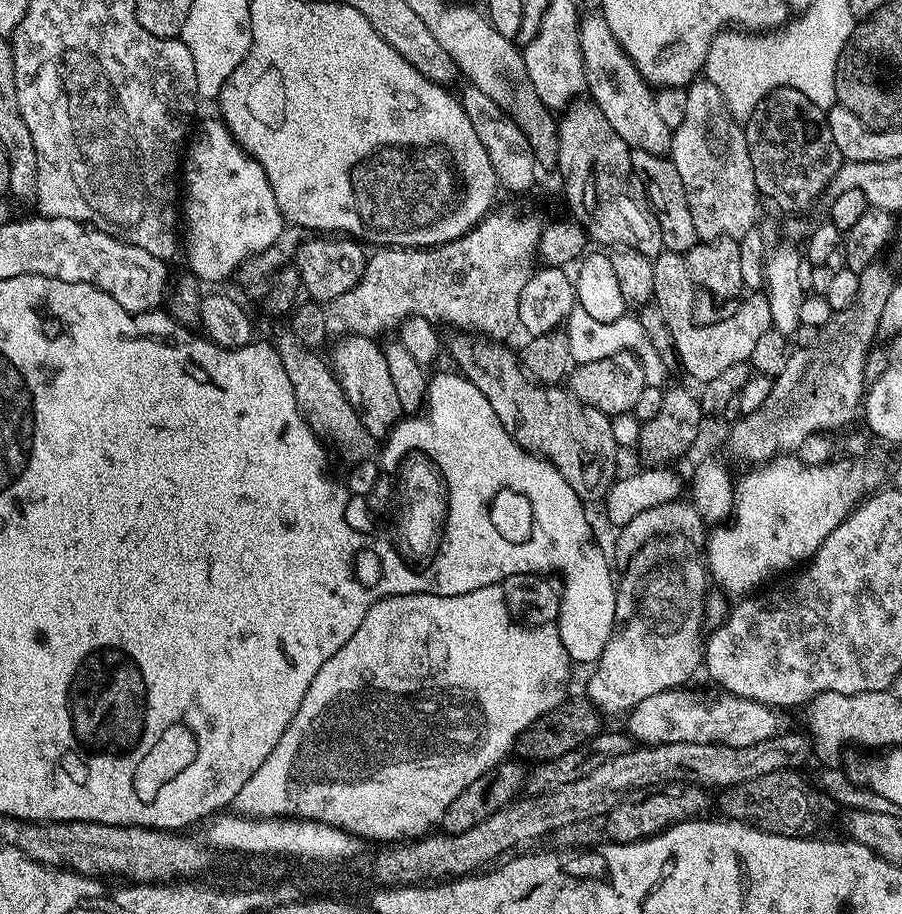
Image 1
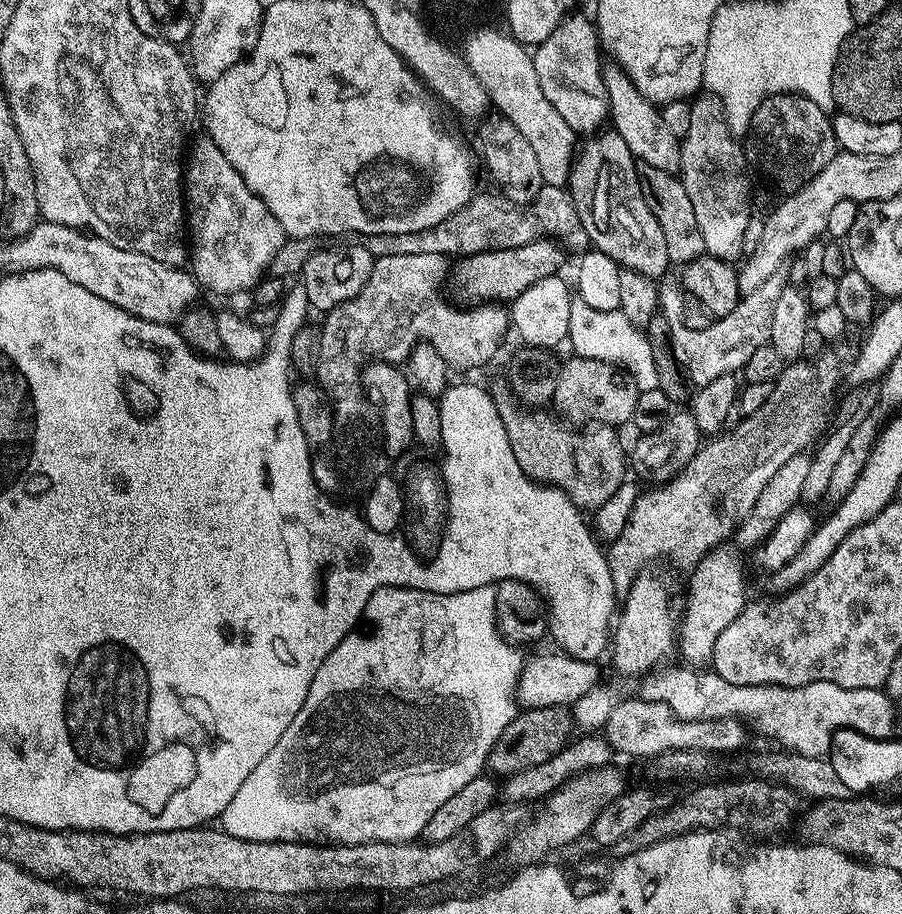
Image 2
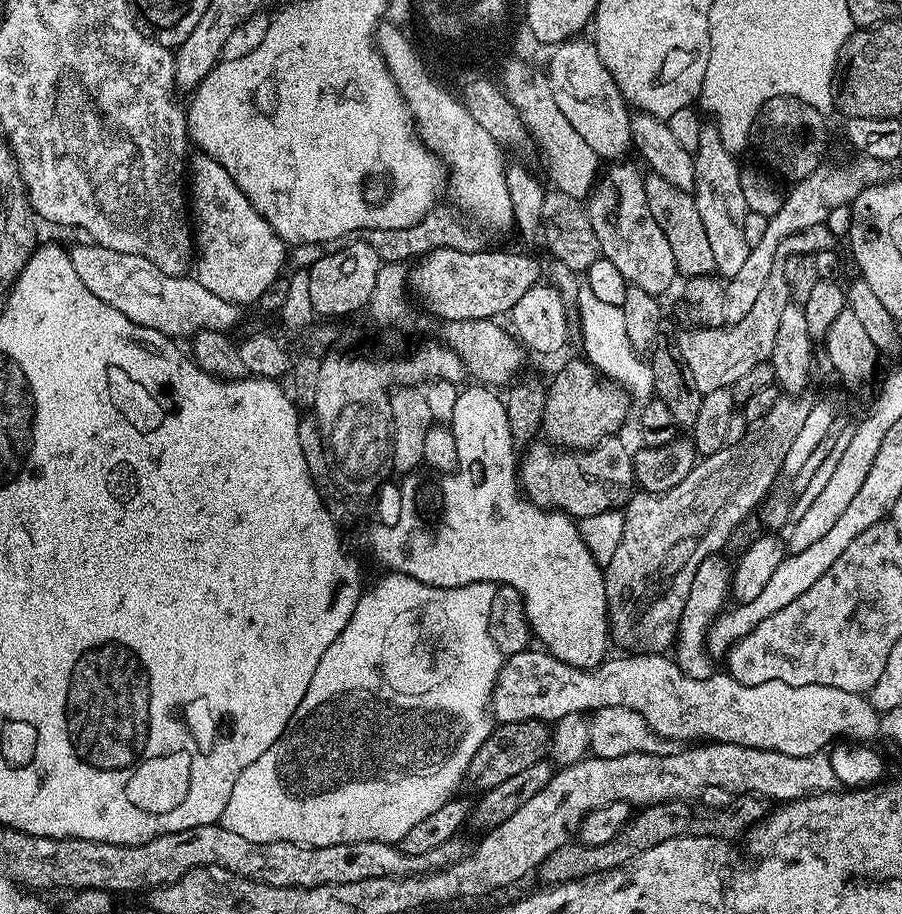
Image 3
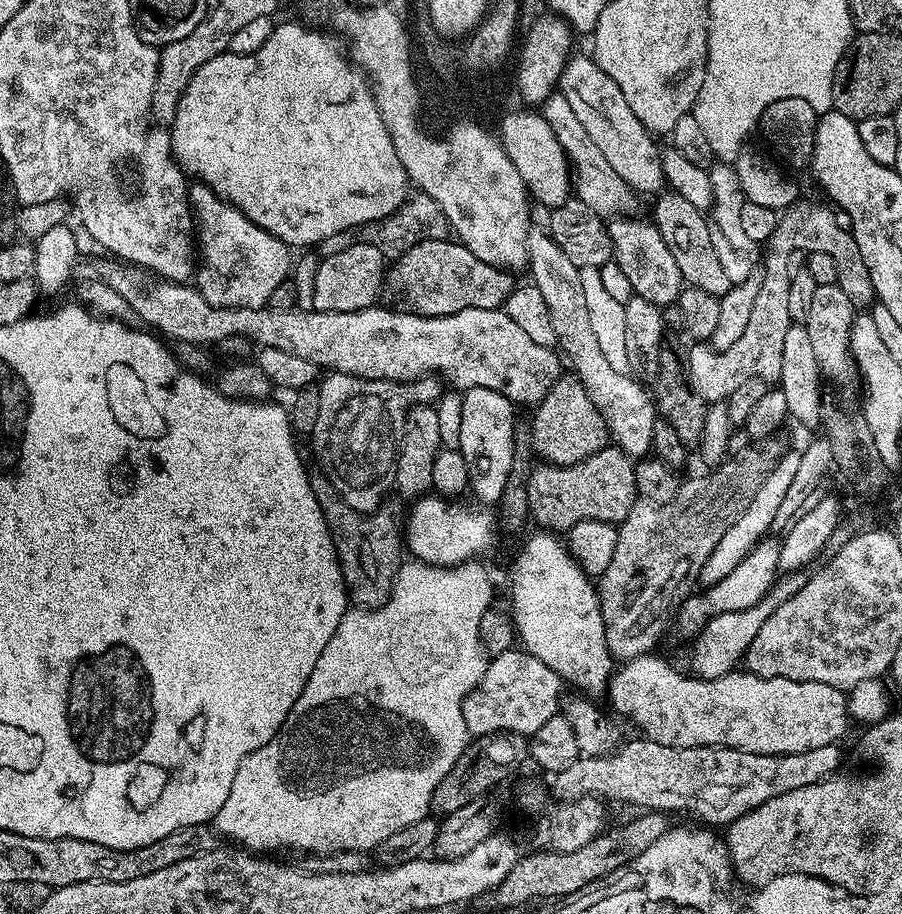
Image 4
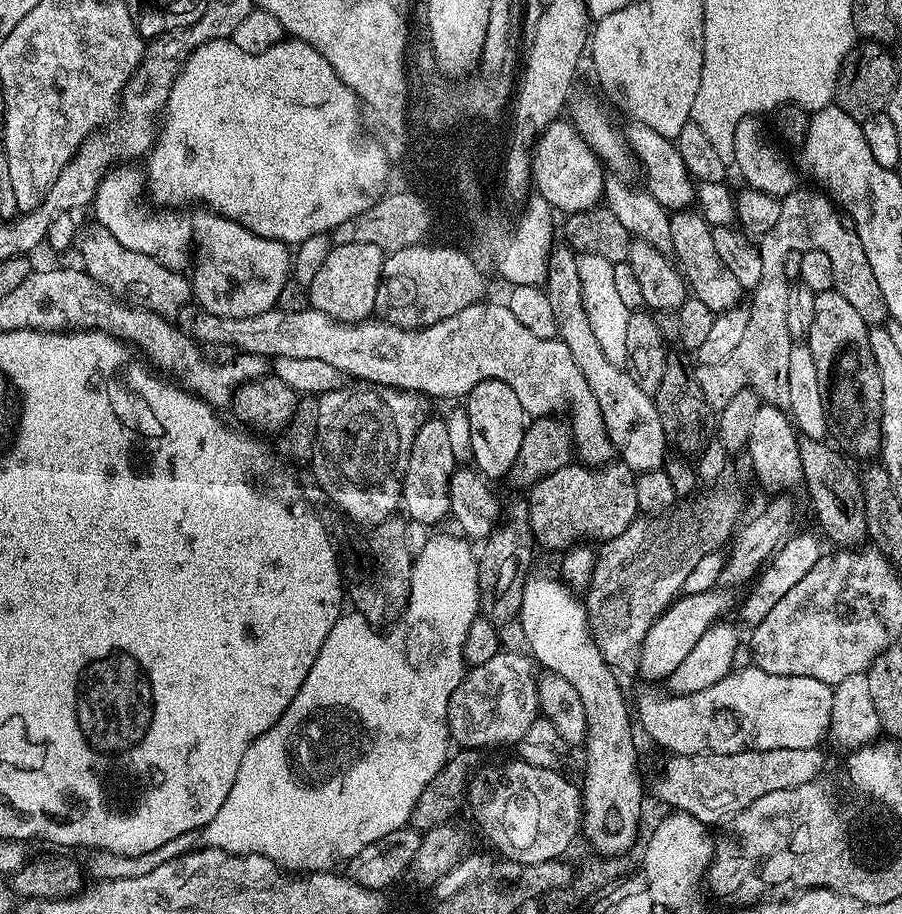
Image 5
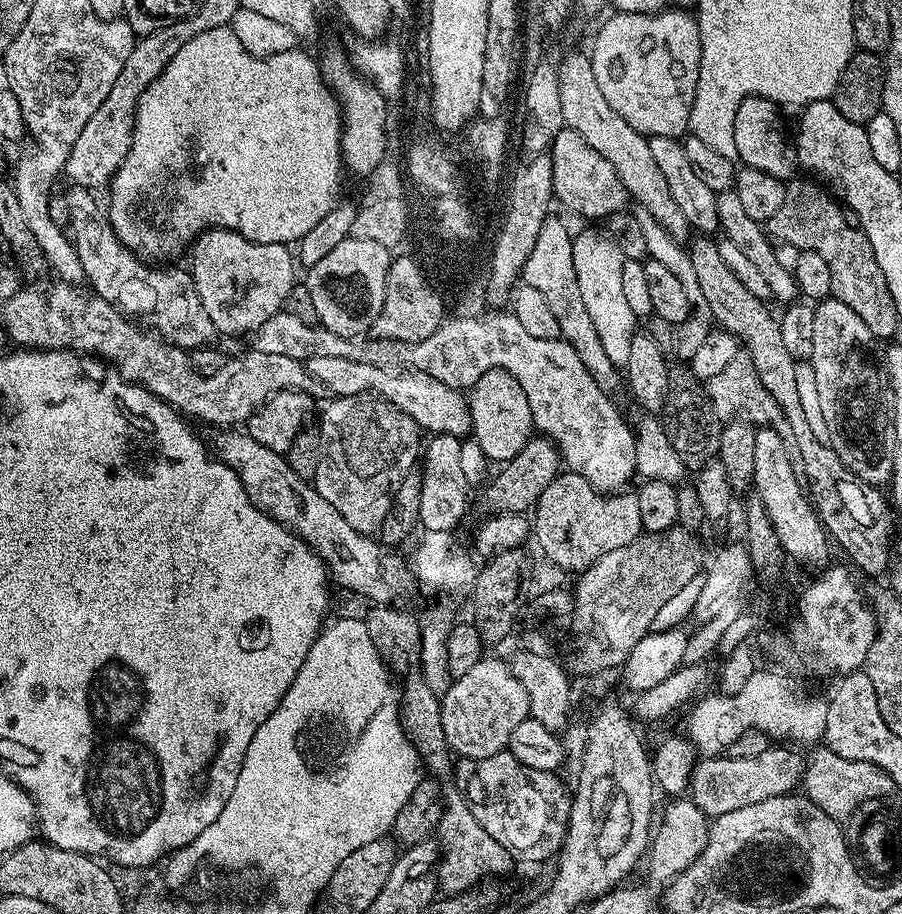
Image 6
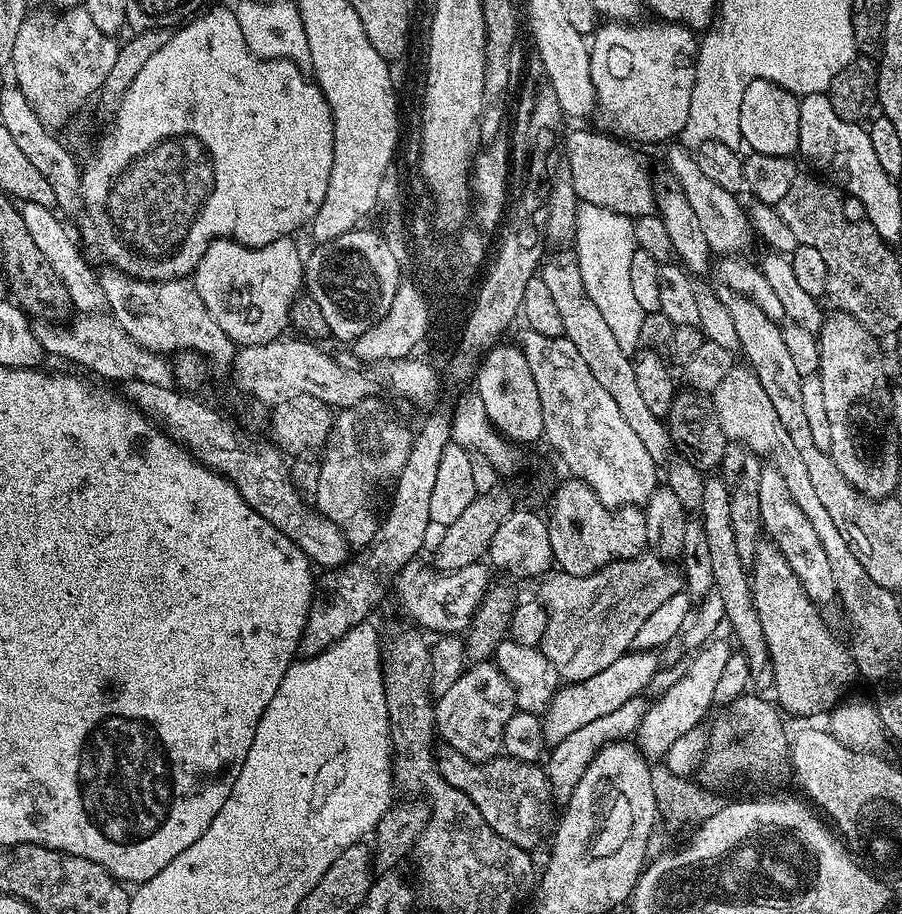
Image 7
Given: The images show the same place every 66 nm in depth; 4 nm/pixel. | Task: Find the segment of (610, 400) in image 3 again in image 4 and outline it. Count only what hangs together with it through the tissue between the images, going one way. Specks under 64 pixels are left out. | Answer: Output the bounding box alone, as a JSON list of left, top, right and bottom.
[530,374,610,467]

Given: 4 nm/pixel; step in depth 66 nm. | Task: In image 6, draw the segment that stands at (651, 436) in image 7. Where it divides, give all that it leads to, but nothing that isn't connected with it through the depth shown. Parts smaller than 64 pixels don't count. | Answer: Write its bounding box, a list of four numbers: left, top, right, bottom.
[522,214,622,394]

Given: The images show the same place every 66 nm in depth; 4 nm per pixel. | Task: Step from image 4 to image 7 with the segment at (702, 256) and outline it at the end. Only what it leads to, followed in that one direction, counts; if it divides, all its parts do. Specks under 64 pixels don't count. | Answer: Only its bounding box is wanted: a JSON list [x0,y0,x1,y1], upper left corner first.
[718,287,810,432]

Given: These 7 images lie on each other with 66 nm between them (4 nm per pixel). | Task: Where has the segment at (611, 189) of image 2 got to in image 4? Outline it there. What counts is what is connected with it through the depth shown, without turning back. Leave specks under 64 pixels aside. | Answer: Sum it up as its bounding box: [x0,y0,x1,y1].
[608,218,686,306]

